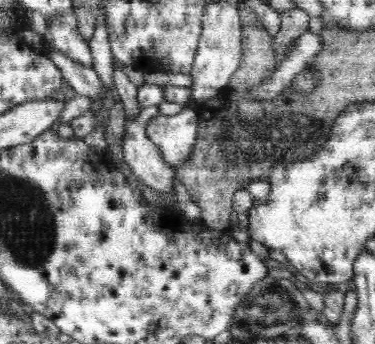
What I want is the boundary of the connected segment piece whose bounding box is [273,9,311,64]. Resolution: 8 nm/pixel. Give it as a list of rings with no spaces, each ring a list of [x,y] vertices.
[[[298,9],[281,15],[280,30],[273,38],[273,47],[278,64],[286,58],[286,54],[290,53],[290,48],[292,48],[295,40],[309,30],[310,17],[306,12]]]

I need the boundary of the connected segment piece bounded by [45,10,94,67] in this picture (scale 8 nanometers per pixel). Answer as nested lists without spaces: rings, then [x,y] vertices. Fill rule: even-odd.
[[[74,10],[52,18],[46,24],[47,43],[56,50],[63,52],[72,60],[88,67],[92,67],[94,59],[86,39],[78,33],[77,18]]]

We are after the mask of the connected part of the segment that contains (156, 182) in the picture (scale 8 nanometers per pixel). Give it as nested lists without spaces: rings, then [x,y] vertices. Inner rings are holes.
[[[158,105],[147,106],[142,110],[138,118],[125,124],[125,133],[122,141],[123,158],[126,164],[130,166],[132,173],[136,174],[141,188],[148,186],[162,195],[172,195],[176,198],[173,193],[175,171],[172,166],[164,162],[158,146],[148,139],[146,135],[146,124],[148,124],[148,120],[158,115]]]

